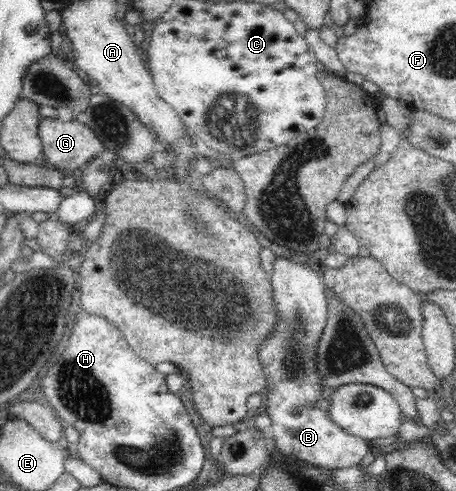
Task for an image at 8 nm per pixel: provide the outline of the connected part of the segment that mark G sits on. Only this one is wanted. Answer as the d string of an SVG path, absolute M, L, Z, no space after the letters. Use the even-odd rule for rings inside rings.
M41 117L39 137L45 165L62 171L84 168L105 150L94 132L76 120Z

